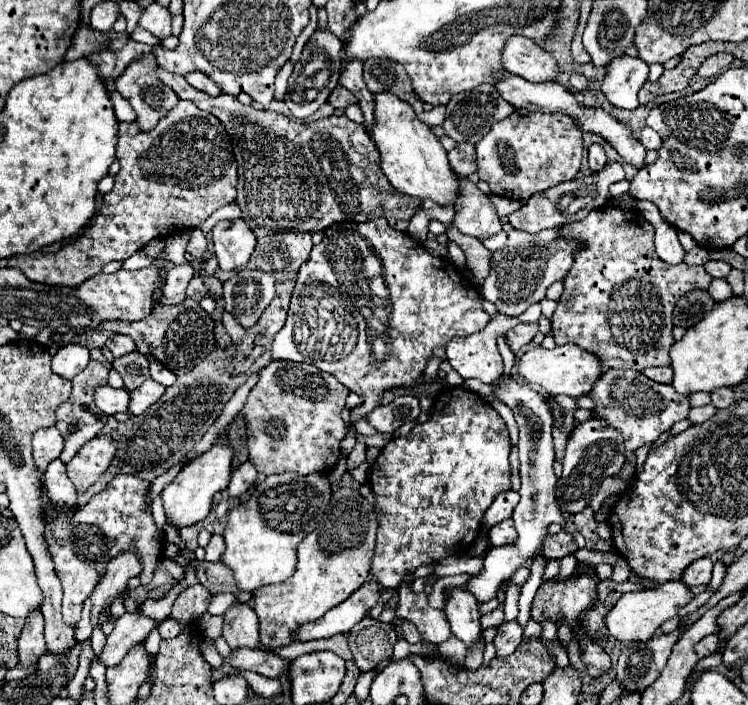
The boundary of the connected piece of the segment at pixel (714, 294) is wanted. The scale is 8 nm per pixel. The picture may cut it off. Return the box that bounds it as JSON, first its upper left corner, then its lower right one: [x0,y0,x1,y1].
[708,279,732,303]

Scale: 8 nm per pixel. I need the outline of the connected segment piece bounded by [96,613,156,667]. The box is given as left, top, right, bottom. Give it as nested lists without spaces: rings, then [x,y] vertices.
[[[124,613],[116,621],[116,627],[108,635],[108,643],[104,651],[96,659],[106,667],[118,665],[122,657],[132,649],[132,645],[138,645],[146,639],[146,633],[150,633],[152,627],[156,625],[148,617],[138,617],[138,613]]]

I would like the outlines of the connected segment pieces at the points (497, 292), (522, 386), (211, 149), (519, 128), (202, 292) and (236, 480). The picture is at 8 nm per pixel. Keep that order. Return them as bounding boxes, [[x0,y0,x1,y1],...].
[[482,229,580,317],[464,377,566,603],[8,101,236,285],[476,111,582,203],[186,275,208,301],[228,461,258,497]]

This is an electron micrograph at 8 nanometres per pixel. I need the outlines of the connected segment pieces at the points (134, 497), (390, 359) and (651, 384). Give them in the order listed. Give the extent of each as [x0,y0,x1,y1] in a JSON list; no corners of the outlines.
[[40,473,164,625],[272,217,490,423],[588,367,690,455]]

